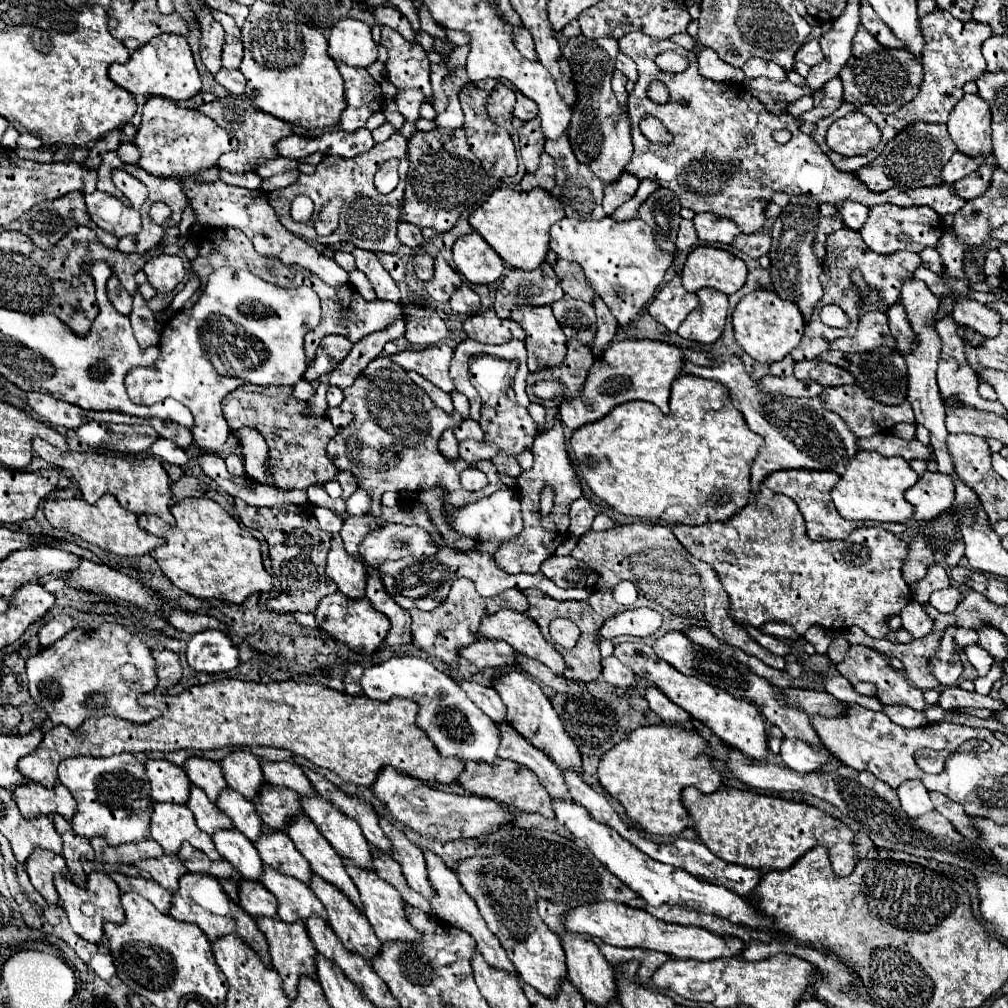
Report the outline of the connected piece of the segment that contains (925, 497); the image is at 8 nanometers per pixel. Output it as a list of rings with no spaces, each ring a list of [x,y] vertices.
[[[925,471],[923,477],[905,491],[905,499],[913,505],[913,521],[925,523],[947,511],[955,499],[955,485],[949,475]]]

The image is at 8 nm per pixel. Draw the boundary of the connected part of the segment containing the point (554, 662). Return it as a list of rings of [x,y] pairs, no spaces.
[[[511,609],[497,611],[495,615],[483,619],[483,623],[479,625],[479,633],[489,639],[507,641],[511,647],[515,647],[517,653],[541,661],[557,675],[563,675],[565,671],[563,655],[545,641],[539,625],[525,613],[517,613]]]

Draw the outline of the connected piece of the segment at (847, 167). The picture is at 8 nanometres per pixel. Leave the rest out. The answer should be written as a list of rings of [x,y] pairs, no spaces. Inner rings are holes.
[[[935,9],[933,13],[927,13],[925,17],[921,17],[921,29],[923,29],[923,39],[925,39],[925,51],[921,57],[921,65],[923,65],[923,83],[919,89],[919,95],[903,105],[899,111],[891,113],[891,115],[883,115],[881,111],[877,111],[875,107],[861,105],[855,107],[851,103],[843,103],[837,111],[833,111],[829,117],[823,117],[815,123],[815,131],[811,133],[811,137],[817,141],[817,145],[829,155],[831,163],[835,163],[835,169],[843,171],[843,173],[855,173],[857,169],[869,165],[879,151],[883,151],[883,147],[887,145],[887,141],[891,141],[895,137],[895,133],[899,133],[901,129],[905,129],[907,125],[915,123],[915,121],[929,121],[929,123],[947,123],[947,117],[951,113],[951,109],[955,107],[955,103],[963,97],[963,85],[967,81],[975,81],[979,75],[983,75],[985,67],[985,59],[981,55],[981,45],[985,39],[989,39],[991,27],[987,27],[985,23],[977,23],[977,21],[959,21],[955,19],[951,13],[943,11],[943,9]],[[851,111],[861,111],[865,117],[869,117],[881,131],[881,141],[875,149],[871,149],[867,155],[861,157],[843,157],[835,151],[831,151],[825,143],[825,133],[829,129],[829,125],[839,119],[845,117]]]

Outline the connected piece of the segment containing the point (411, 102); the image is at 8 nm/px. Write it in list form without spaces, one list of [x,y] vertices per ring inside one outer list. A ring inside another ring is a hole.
[[[412,88],[399,90],[397,97],[395,97],[395,105],[409,125],[413,125],[417,121],[419,109],[423,103],[433,103],[433,97],[425,97],[423,93],[419,93],[419,97],[416,97],[416,90]],[[413,94],[415,97],[412,97]]]

